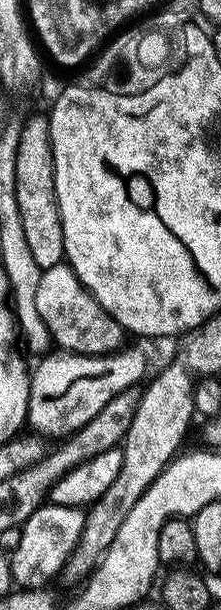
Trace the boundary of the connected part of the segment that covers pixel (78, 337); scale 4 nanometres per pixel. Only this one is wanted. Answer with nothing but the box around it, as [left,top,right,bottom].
[36,262,124,355]

